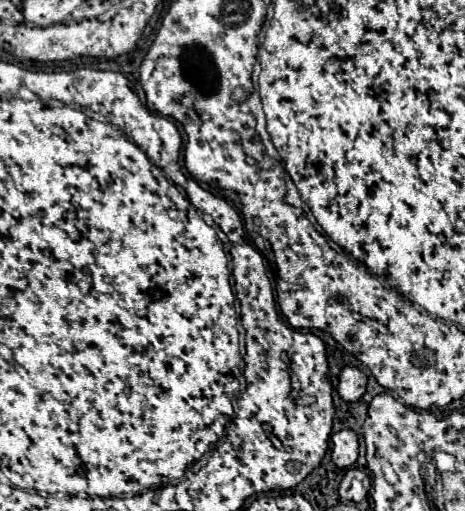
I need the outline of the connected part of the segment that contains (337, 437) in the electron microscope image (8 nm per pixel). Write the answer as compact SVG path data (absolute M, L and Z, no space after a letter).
M343 429L343 431L335 433L331 439L333 439L333 457L331 457L331 461L339 469L351 467L357 461L357 455L359 455L357 433L351 431L351 429Z

